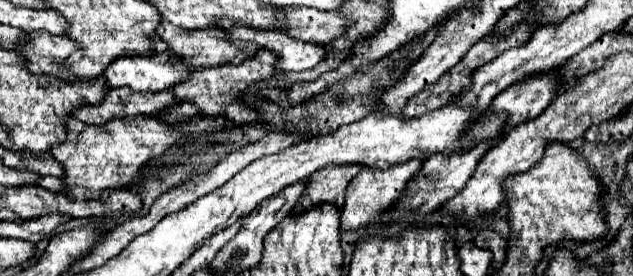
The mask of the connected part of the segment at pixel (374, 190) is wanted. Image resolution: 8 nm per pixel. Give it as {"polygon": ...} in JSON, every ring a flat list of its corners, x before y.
{"polygon":[[415,158,411,162,399,164,399,166,391,166,389,170,361,170,361,174,357,174,345,190,345,204,341,208,341,230,359,230,369,226,371,222,375,222,381,212,385,212,403,192,405,184,409,182,409,178,423,166,423,160]]}

